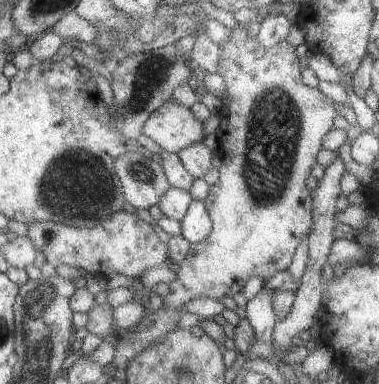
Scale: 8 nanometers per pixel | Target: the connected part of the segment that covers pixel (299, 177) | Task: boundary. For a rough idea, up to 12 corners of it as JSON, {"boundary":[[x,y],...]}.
{"boundary":[[237,21],[215,227],[112,368],[288,270],[314,226],[313,165],[337,119],[301,58]]}

